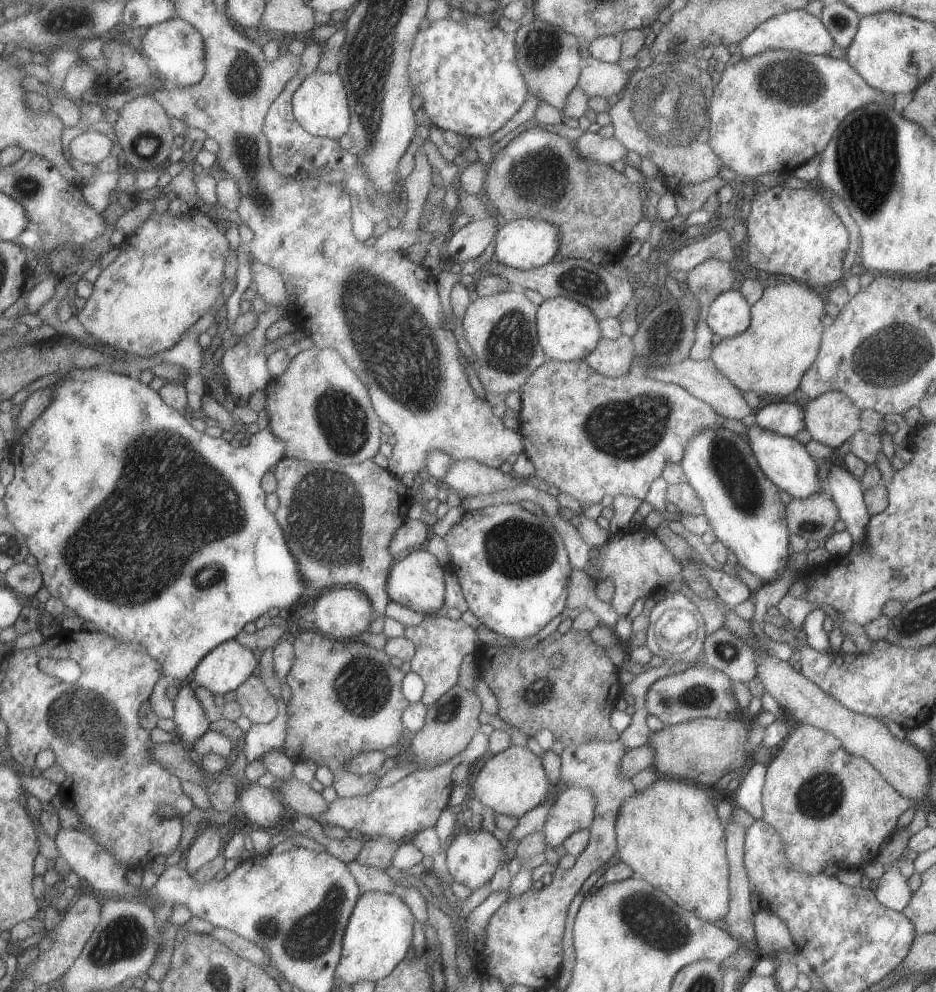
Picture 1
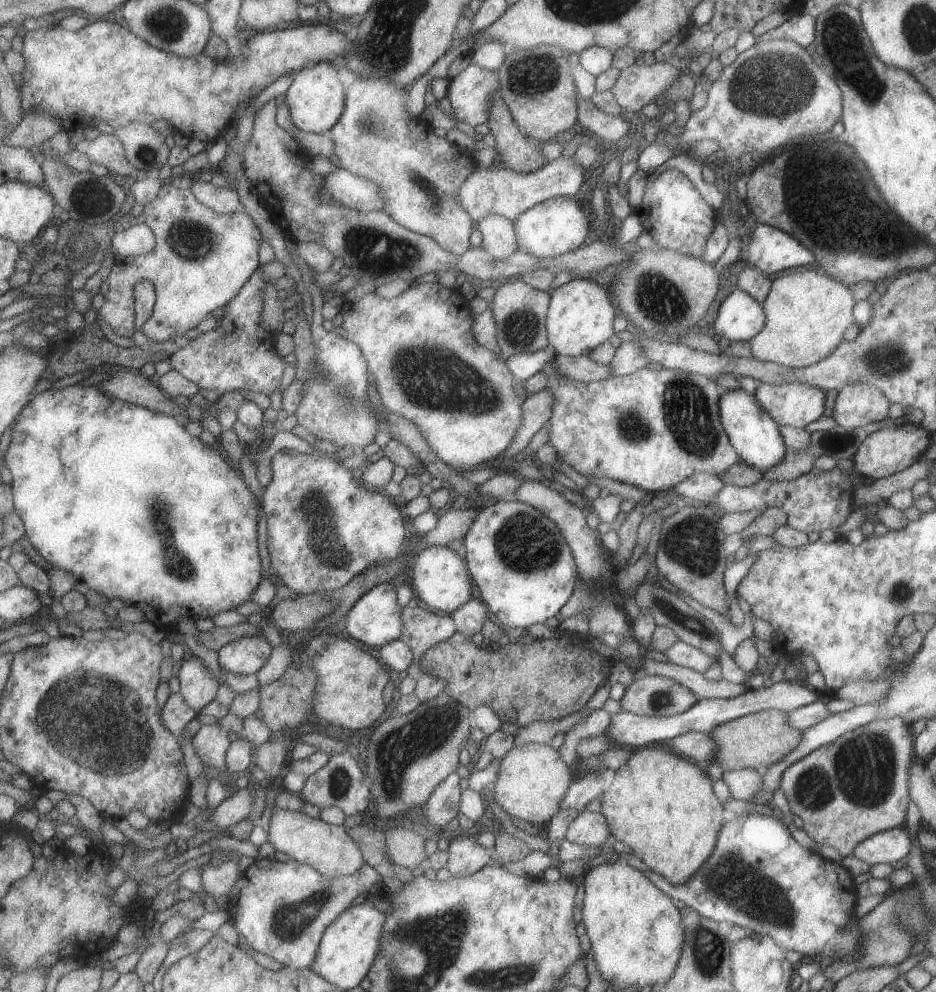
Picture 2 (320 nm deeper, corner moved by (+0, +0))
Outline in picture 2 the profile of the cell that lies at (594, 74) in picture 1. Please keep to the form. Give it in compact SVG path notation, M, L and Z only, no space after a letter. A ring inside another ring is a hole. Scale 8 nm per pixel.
M667 60L657 61L652 65L635 62L620 70L610 89L623 110L637 113L645 104L658 102L681 71Z

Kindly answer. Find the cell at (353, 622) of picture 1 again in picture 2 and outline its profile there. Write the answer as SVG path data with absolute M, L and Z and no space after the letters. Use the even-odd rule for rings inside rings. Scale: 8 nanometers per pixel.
M383 583L370 590L351 609L345 624L350 636L361 642L381 648L394 640L401 639L404 631L404 620L401 604L397 600L397 588L393 584Z

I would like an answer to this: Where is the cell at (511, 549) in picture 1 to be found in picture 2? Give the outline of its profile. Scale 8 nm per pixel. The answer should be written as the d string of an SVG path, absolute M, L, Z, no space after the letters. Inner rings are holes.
M512 499L483 508L464 542L466 559L481 597L505 626L525 629L531 624L542 623L559 612L576 588L578 572L566 539L550 518L527 503Z

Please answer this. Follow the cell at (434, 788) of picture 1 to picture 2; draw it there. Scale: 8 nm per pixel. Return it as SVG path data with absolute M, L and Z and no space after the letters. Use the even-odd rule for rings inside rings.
M453 773L435 789L430 801L425 806L427 819L433 827L445 830L453 818L461 813L462 792L461 776Z

